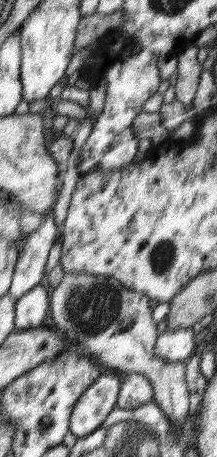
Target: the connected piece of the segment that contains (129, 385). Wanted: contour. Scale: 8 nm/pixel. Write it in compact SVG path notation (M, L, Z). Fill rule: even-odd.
M128 372L121 383L117 406L134 410L155 398L153 386L148 377L137 372Z

